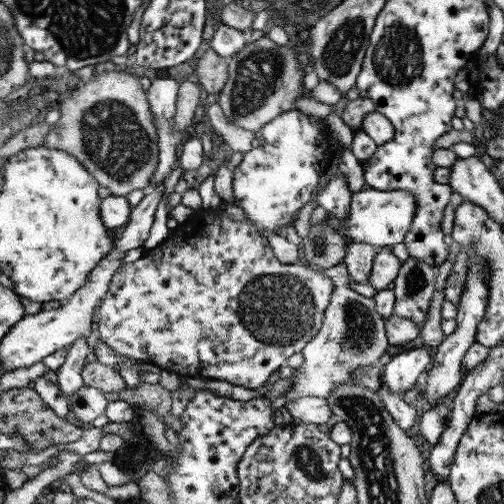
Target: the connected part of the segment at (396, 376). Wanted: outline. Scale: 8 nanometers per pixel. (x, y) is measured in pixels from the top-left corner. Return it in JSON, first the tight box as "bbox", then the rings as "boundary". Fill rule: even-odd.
{"bbox":[381,347,433,397],"boundary":[[[426,347],[412,348],[391,352],[390,361],[384,366],[381,383],[392,392],[402,397],[408,388],[417,384],[420,374],[433,360],[433,353]]]}

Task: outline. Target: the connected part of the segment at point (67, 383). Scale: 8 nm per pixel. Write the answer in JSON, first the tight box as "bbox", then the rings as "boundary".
{"bbox":[56,338,90,398],"boundary":[[[87,338],[76,340],[75,346],[69,349],[67,361],[56,372],[61,390],[70,398],[76,396],[78,392],[87,386],[83,373],[88,363],[90,352]]]}

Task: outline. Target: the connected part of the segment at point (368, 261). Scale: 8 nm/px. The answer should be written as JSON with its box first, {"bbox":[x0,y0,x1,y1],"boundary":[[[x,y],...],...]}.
{"bbox":[343,241,378,284],"boundary":[[[352,241],[343,259],[349,277],[356,283],[366,284],[370,277],[378,248]]]}

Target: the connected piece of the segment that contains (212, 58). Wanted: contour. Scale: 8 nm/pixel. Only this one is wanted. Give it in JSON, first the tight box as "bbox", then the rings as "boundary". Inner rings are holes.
{"bbox":[197,47,230,95],"boundary":[[[212,47],[200,60],[197,66],[199,82],[212,95],[221,93],[230,78],[230,58],[219,55]]]}

